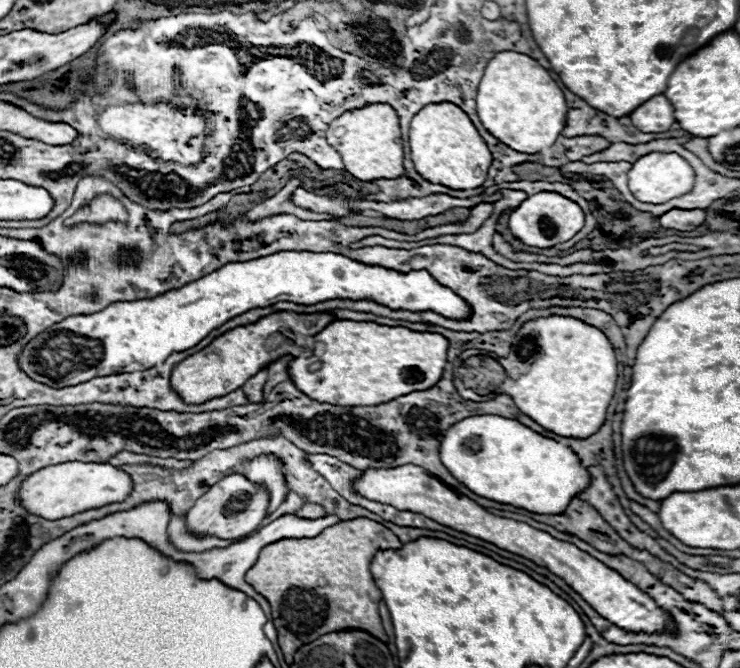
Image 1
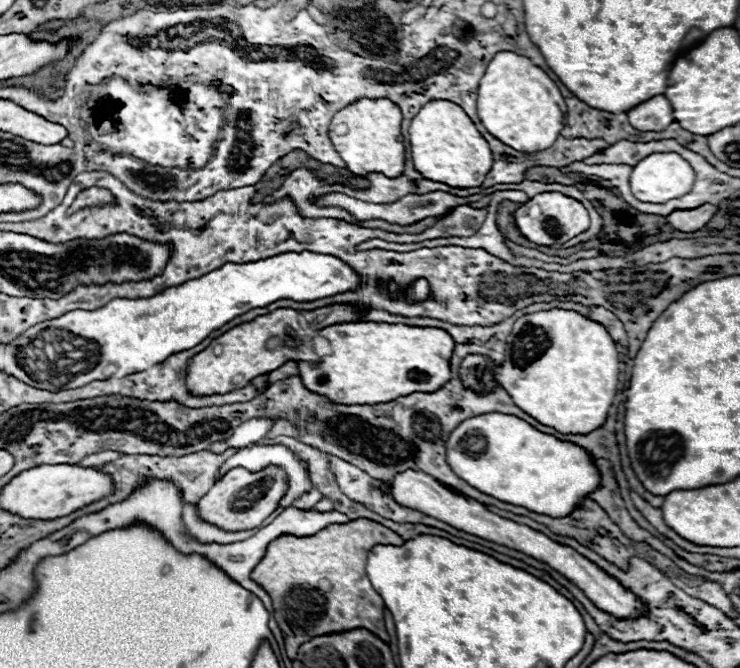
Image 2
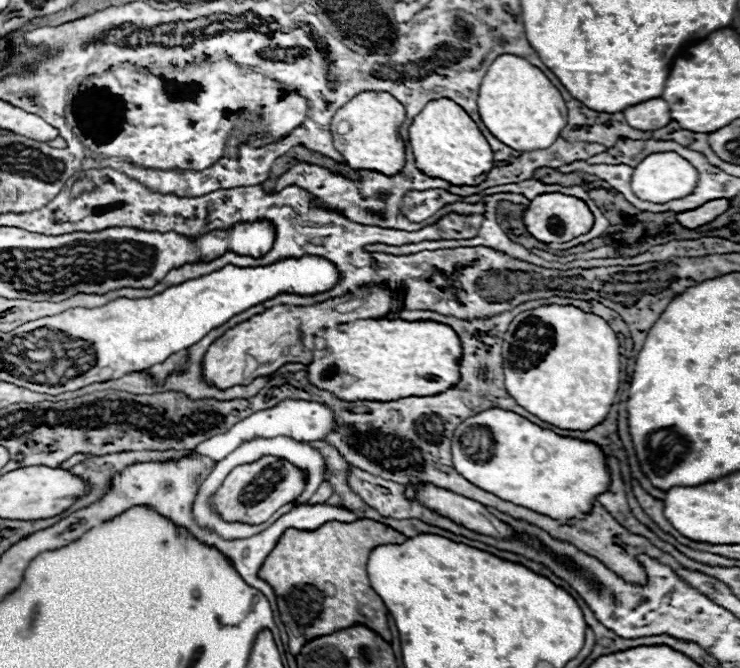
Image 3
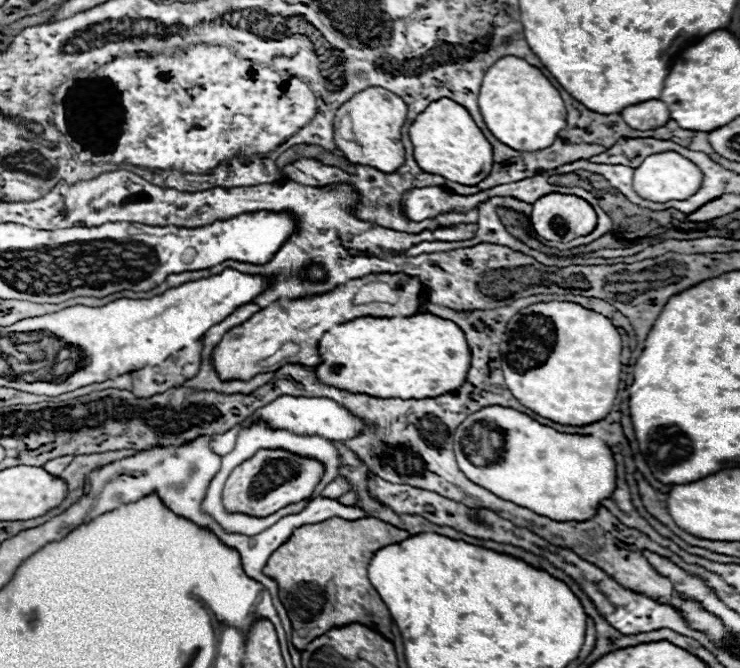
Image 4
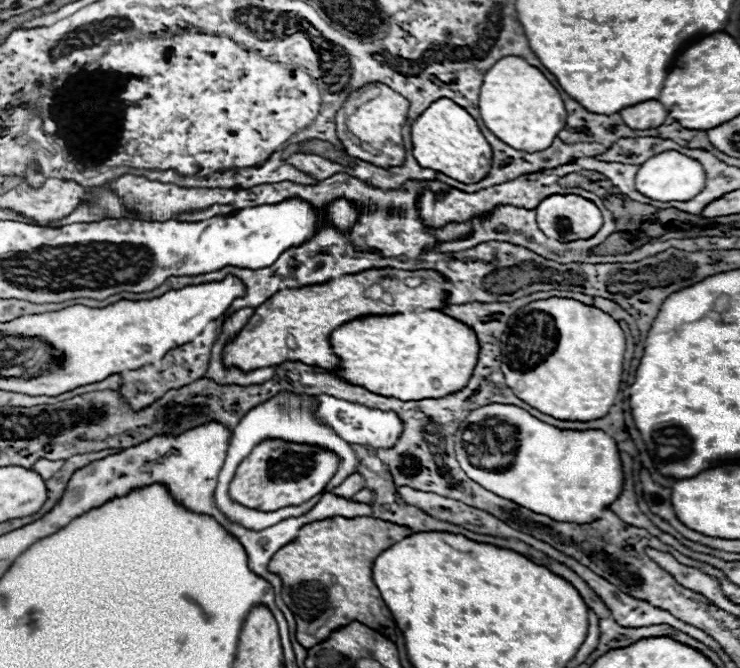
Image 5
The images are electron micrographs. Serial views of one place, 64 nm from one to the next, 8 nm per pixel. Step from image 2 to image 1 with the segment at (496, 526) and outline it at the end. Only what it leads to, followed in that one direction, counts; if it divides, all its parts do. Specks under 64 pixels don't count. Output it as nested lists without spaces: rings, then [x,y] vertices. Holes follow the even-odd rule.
[[[406,464],[406,466],[390,468],[390,470],[366,470],[364,476],[356,482],[356,490],[362,496],[372,498],[376,502],[388,502],[388,504],[396,506],[398,510],[410,510],[410,512],[424,514],[444,526],[458,530],[458,532],[466,532],[470,536],[492,542],[498,548],[526,556],[528,560],[536,562],[538,566],[548,568],[550,572],[560,576],[564,582],[568,582],[600,616],[608,618],[612,624],[616,624],[624,630],[654,632],[654,630],[662,630],[668,620],[668,614],[662,612],[648,594],[640,592],[634,584],[624,580],[620,574],[616,574],[614,570],[610,570],[608,566],[604,566],[602,562],[592,558],[590,554],[578,550],[574,544],[560,542],[560,540],[552,538],[550,534],[536,530],[524,522],[498,518],[498,516],[486,512],[482,506],[478,506],[470,498],[454,494],[438,478],[434,478],[432,474],[428,474],[420,466]]]

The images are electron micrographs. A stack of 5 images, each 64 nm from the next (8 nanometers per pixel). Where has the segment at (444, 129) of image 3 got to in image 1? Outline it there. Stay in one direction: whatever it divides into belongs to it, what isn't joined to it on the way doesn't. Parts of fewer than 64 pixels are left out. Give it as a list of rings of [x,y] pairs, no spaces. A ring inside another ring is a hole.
[[[450,102],[428,104],[412,118],[410,148],[414,168],[420,172],[420,176],[428,178],[428,182],[450,186],[452,190],[482,186],[492,162],[492,152],[478,134],[476,126],[470,122],[464,110]]]

